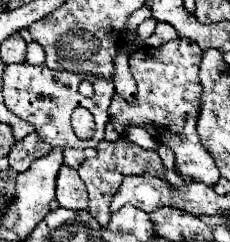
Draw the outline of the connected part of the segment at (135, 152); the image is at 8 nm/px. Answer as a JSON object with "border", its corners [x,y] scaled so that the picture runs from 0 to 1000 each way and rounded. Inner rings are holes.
{"border":[[[530,562],[513,587],[478,595],[461,579],[443,579],[426,595],[426,645],[417,653],[374,653],[357,669],[357,686],[339,694],[348,736],[365,744],[374,777],[383,777],[383,810],[391,810],[391,843],[383,843],[383,876],[452,934],[478,909],[478,868],[470,843],[487,835],[487,810],[504,802],[504,777],[530,760],[539,727],[565,719],[617,719],[626,694],[661,686],[696,723],[709,723],[717,694],[678,628],[643,628],[591,595],[574,595],[548,562]]]}

